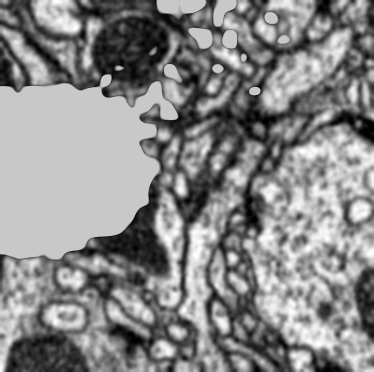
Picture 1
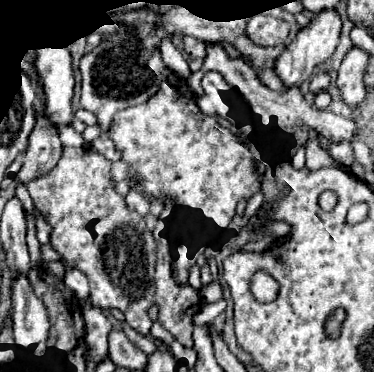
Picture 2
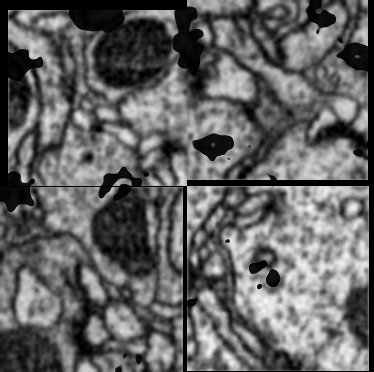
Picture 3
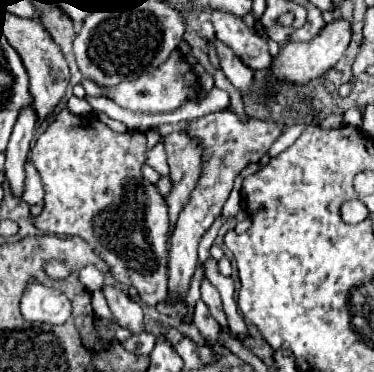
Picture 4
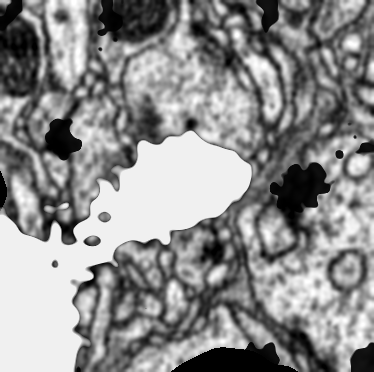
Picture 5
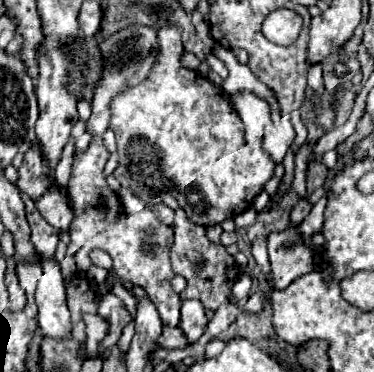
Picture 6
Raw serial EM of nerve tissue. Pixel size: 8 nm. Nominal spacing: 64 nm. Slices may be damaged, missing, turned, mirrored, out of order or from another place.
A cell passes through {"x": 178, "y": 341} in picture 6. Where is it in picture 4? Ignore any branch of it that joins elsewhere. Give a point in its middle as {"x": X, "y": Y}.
{"x": 126, "y": 313}

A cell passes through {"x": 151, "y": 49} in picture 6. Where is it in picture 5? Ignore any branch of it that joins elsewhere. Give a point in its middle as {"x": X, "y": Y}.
{"x": 131, "y": 21}

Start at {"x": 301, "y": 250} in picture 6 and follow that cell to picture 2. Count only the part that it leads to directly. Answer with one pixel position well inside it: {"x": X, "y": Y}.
{"x": 265, "y": 288}

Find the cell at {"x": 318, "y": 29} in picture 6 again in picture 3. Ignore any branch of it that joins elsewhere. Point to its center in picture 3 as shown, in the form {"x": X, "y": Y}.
{"x": 305, "y": 48}

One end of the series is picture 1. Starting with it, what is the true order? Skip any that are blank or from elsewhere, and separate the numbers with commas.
1, 4, 3, 2, 5, 6

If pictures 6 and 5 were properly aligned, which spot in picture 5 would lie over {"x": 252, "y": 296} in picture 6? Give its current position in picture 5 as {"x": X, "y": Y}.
{"x": 236, "y": 273}

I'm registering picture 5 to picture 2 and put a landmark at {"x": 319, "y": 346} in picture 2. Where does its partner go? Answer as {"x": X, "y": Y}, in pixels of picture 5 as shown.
{"x": 331, "y": 294}

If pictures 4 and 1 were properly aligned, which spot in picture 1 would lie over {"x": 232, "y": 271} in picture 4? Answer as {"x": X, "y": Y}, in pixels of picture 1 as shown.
{"x": 246, "y": 274}

